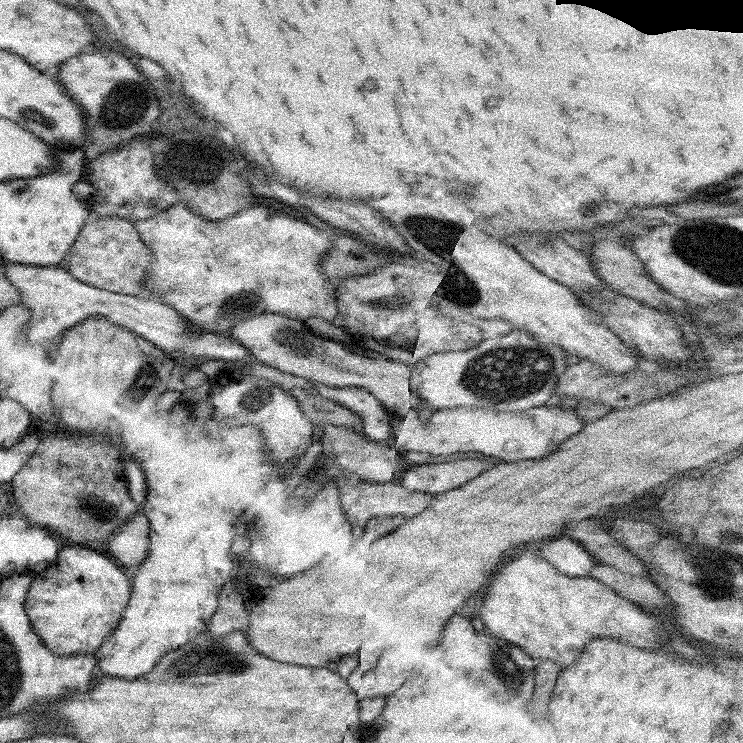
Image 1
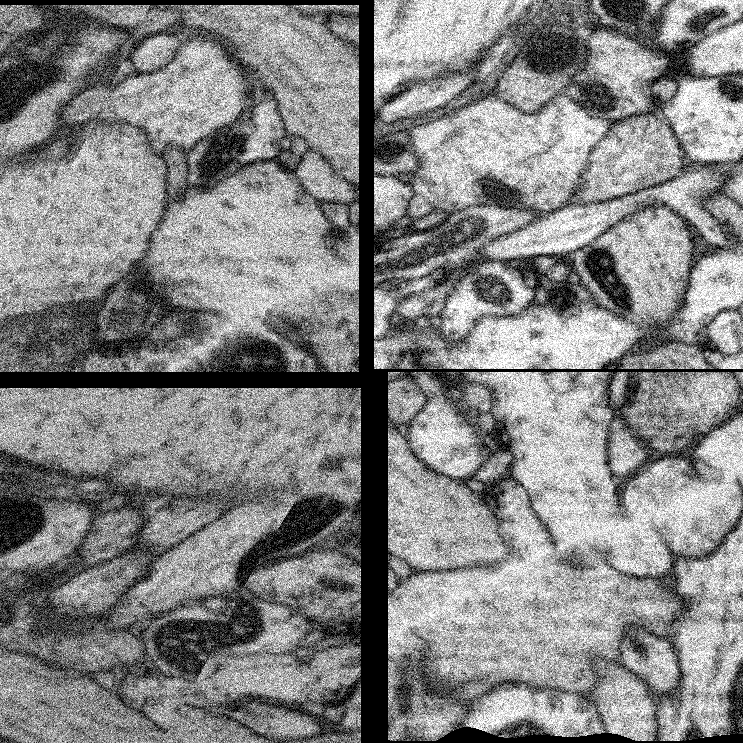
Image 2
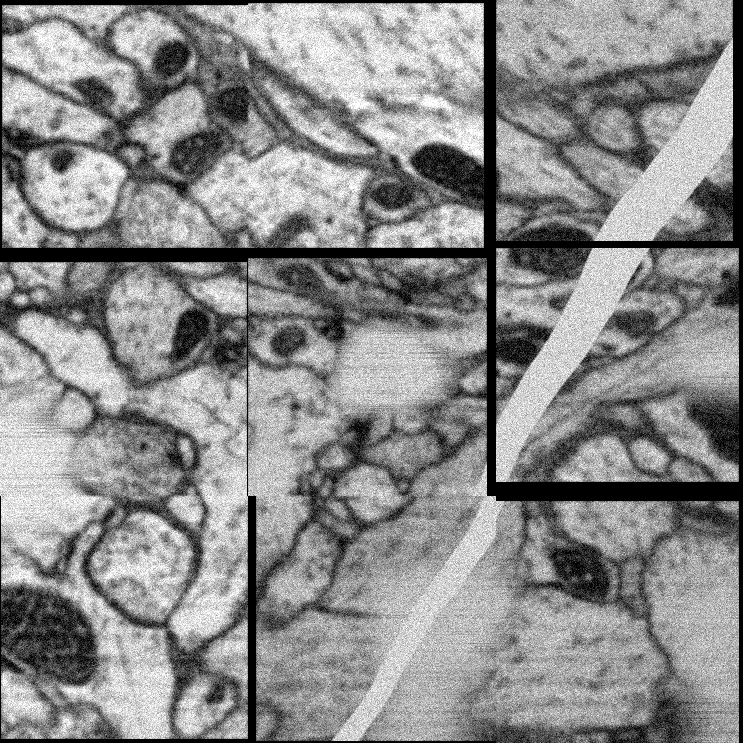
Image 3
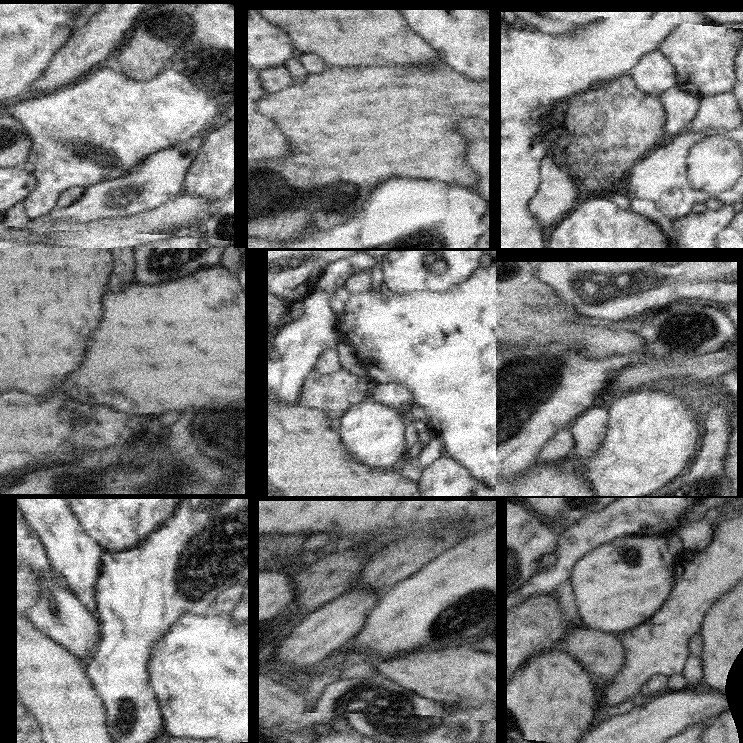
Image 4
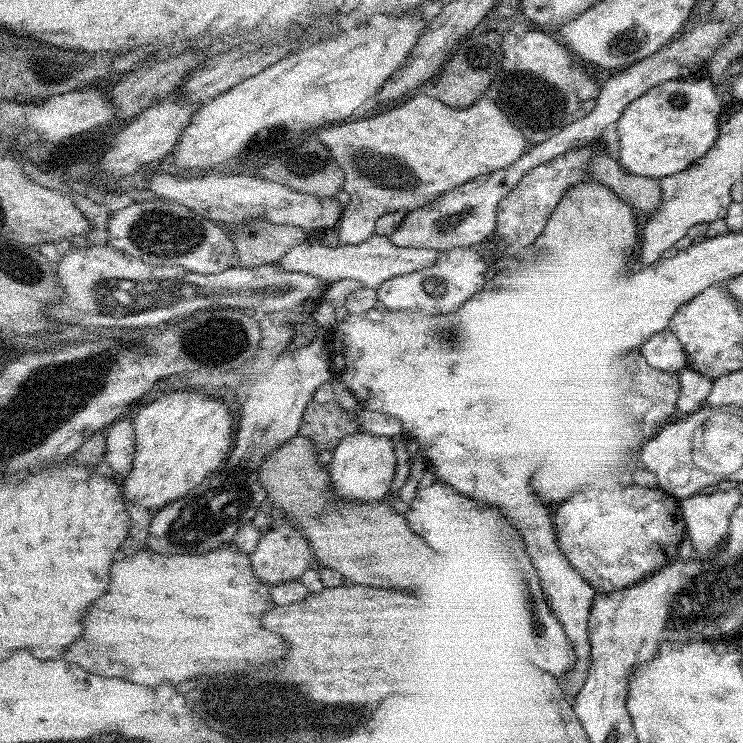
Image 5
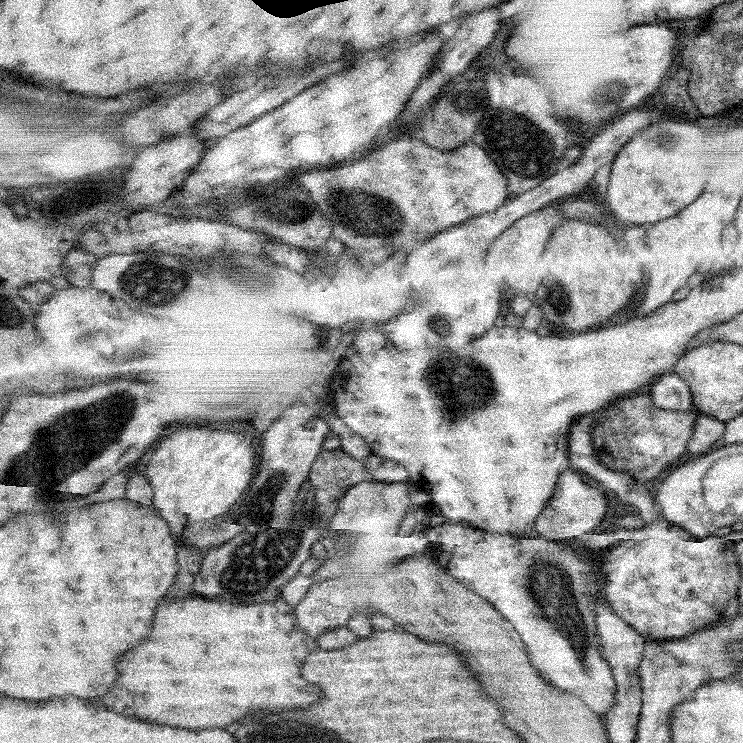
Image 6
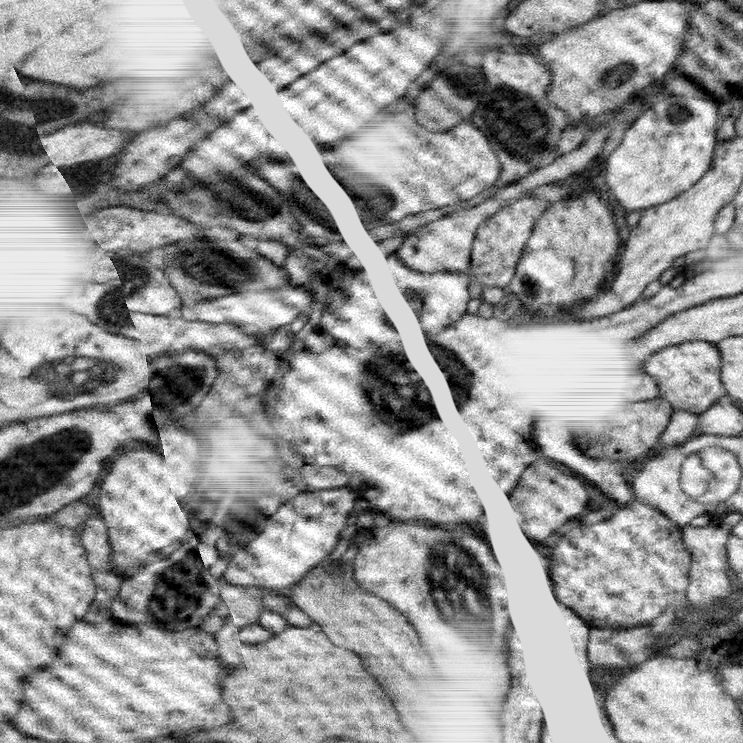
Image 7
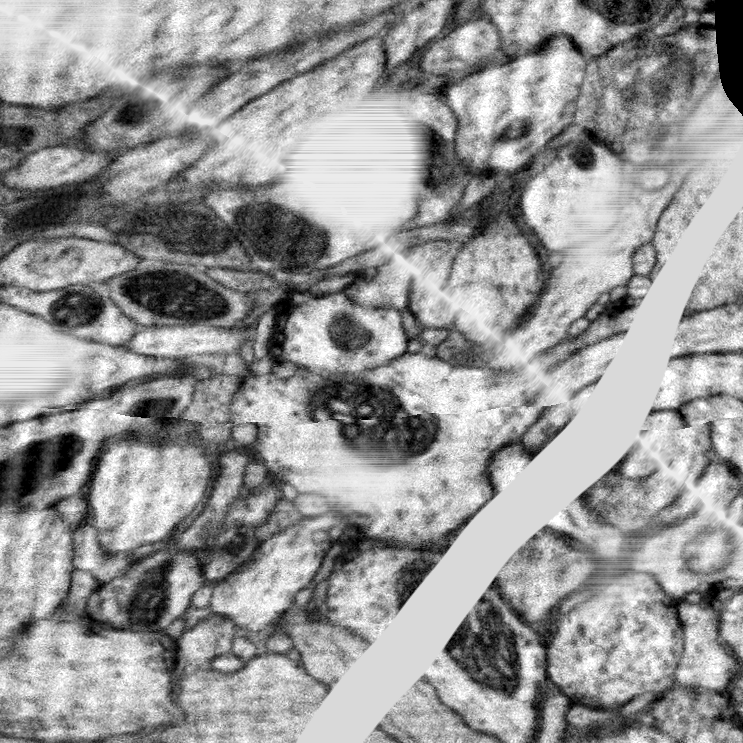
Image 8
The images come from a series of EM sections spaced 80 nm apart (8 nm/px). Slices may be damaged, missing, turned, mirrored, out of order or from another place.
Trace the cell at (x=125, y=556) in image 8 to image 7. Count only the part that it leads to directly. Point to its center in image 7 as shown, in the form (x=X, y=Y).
(x=95, y=534)

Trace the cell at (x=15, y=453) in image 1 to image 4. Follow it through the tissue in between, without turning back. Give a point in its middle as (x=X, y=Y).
(x=680, y=106)

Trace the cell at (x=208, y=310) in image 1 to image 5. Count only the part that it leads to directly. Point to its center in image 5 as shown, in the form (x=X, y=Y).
(x=399, y=162)

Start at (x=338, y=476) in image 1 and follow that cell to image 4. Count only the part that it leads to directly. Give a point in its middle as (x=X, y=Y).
(x=335, y=393)

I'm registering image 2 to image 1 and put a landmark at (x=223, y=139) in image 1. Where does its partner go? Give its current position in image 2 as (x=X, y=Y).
(x=530, y=35)

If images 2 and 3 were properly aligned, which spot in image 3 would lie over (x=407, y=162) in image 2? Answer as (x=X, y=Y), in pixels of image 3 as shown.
(x=364, y=207)

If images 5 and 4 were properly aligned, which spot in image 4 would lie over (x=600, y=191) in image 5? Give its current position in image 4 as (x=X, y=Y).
(x=555, y=648)

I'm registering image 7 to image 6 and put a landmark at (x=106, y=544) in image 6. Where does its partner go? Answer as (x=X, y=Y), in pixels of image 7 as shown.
(x=23, y=573)

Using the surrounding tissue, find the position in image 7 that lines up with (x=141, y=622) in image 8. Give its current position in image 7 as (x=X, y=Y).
(x=170, y=621)

